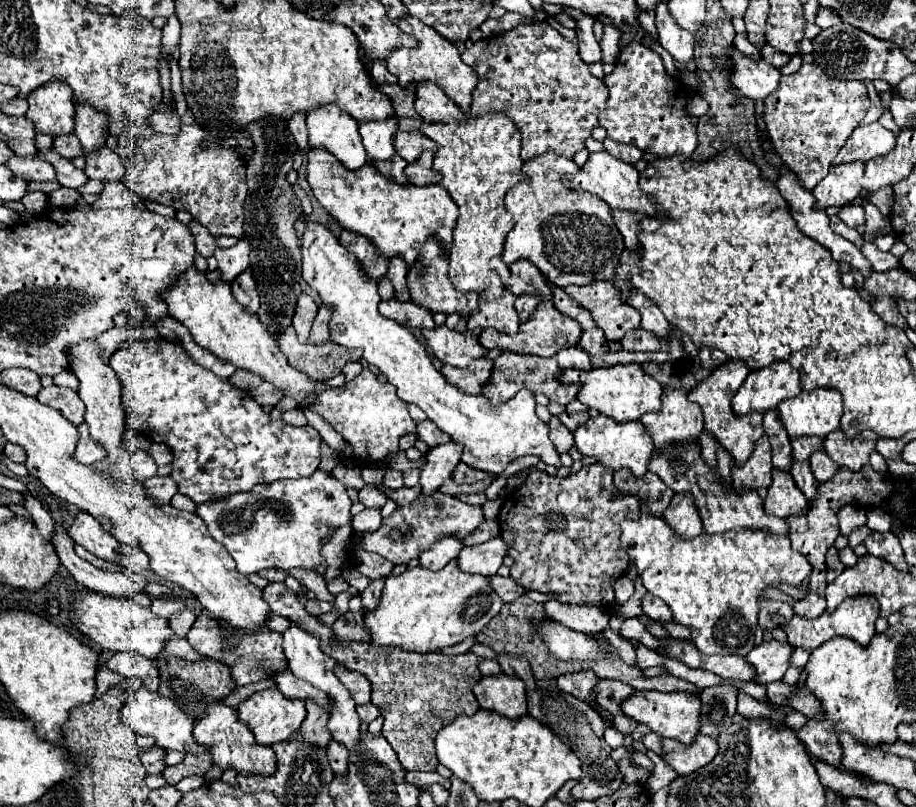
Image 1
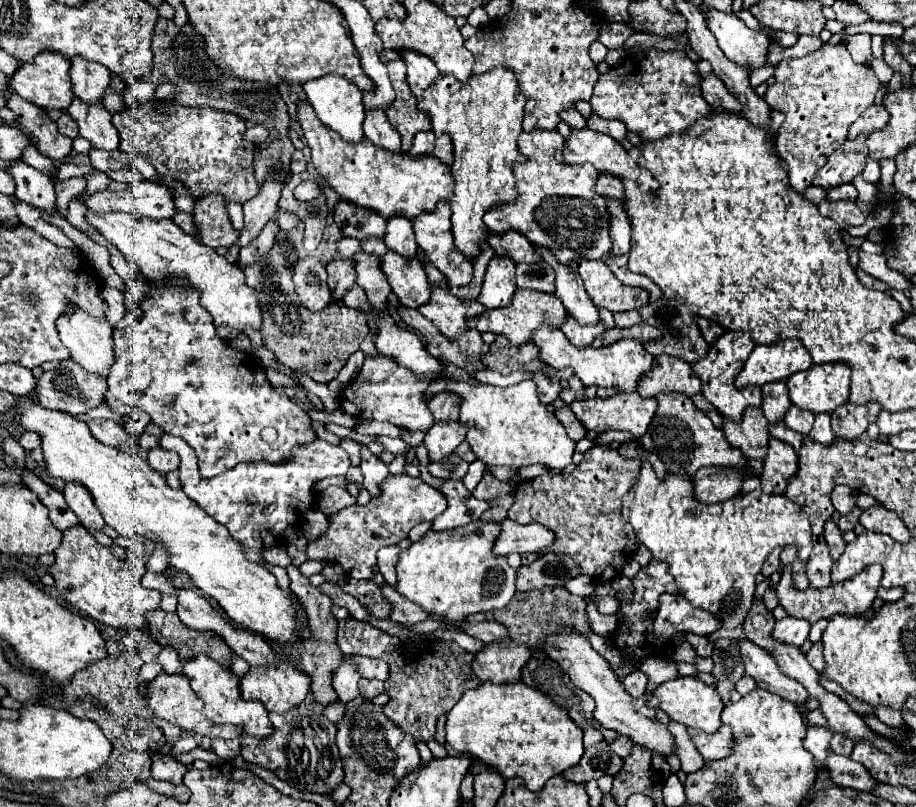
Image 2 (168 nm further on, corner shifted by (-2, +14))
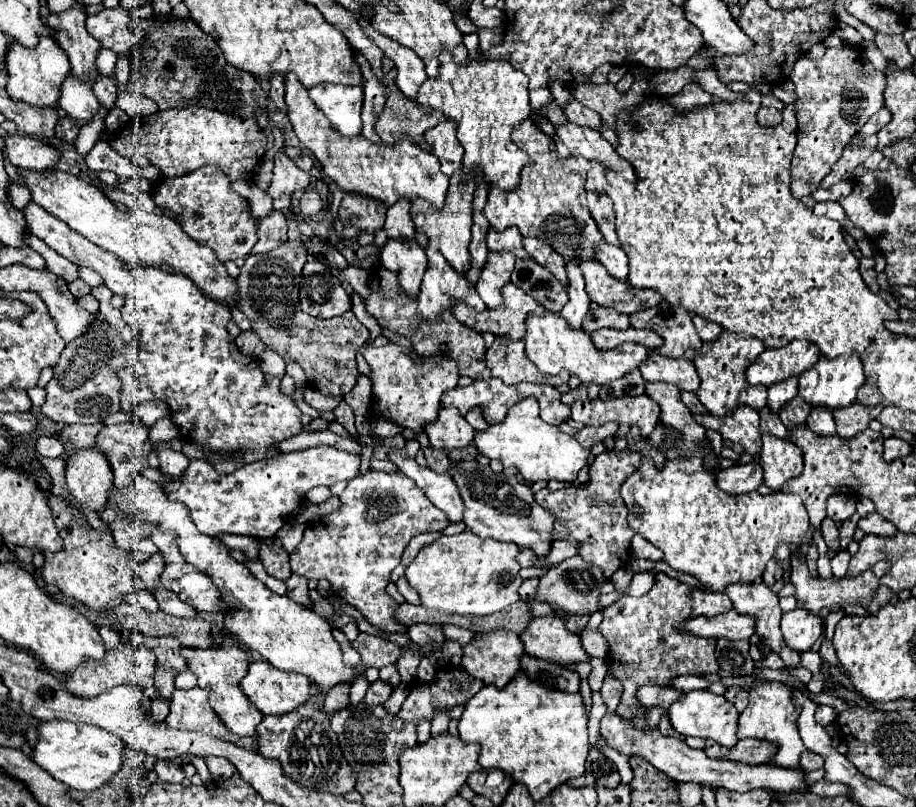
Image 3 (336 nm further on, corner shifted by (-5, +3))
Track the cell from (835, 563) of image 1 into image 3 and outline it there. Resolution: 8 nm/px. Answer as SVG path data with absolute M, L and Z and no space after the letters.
M827 516L823 522L821 522L821 534L825 538L825 544L831 548L831 550L839 550L839 530L835 526L835 522Z

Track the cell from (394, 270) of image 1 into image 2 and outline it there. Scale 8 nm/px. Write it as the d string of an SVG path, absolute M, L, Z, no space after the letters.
M394 217L392 221L388 221L384 243L388 249L394 249L396 253L406 255L406 257L414 257L418 253L412 225L408 225L408 221L404 221L404 217Z

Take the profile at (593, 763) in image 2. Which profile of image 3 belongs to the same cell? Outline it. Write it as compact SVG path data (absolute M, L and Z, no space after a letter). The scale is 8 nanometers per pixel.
M591 750L589 758L585 762L585 774L579 778L573 778L571 786L605 786L605 788L617 788L621 782L619 772L615 764L605 758L599 750Z

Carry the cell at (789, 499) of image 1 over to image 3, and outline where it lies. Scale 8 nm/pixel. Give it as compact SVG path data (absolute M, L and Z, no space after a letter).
M763 434L763 448L759 454L765 470L765 484L771 490L779 490L787 480L799 476L803 468L803 450L783 438Z

